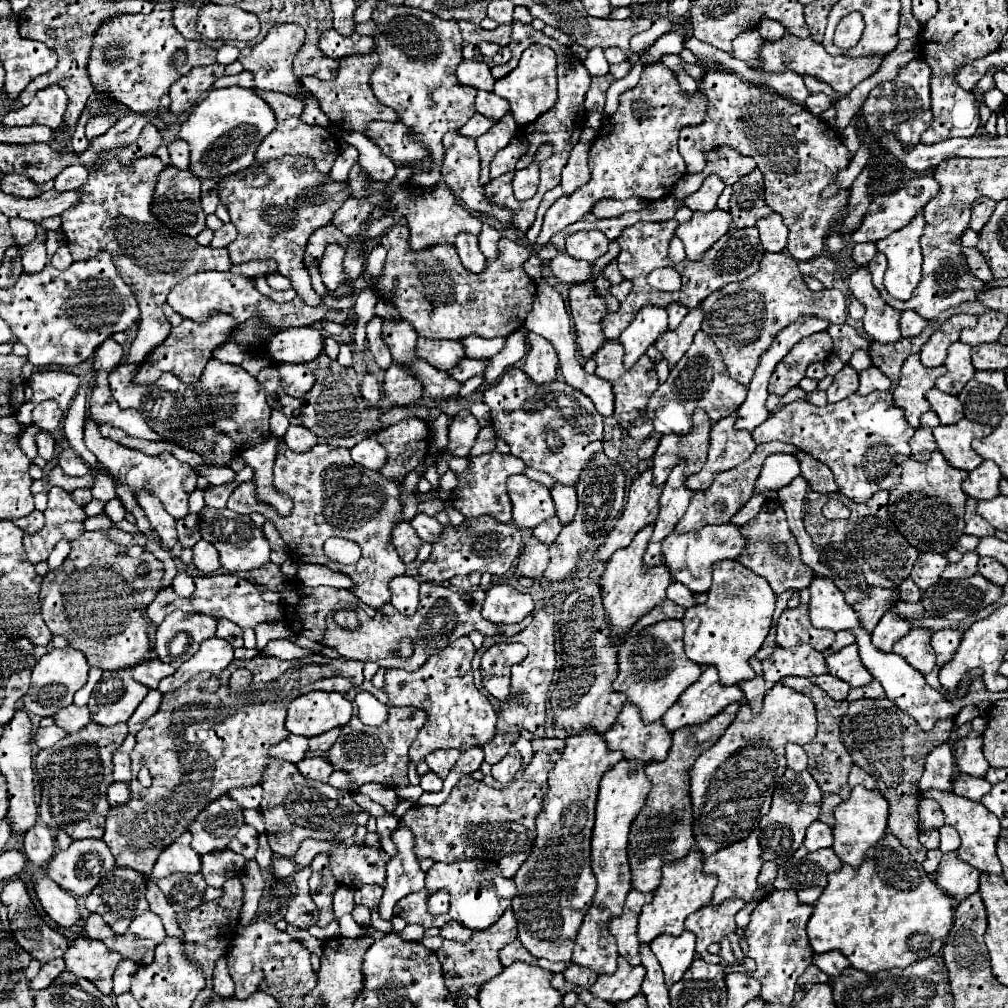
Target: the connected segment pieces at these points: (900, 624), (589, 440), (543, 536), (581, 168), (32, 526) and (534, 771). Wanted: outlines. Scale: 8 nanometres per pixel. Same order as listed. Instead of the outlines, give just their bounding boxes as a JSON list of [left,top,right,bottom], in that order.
[[872,612,912,652],[484,368,604,486],[534,518,562,546],[560,142,590,194],[14,510,44,534],[402,738,564,878]]

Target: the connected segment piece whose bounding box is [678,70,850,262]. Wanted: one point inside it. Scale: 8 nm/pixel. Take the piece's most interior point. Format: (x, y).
(802, 155)

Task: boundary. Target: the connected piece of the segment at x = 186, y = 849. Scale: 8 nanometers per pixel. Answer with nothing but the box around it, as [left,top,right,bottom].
[152,832,202,880]

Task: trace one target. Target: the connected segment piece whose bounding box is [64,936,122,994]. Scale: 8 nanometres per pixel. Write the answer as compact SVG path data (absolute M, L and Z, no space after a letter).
M82 936L72 942L68 952L64 954L64 960L66 960L66 970L90 980L104 994L110 994L112 974L116 966L122 962L122 956L118 952L108 950L102 940L92 940Z

